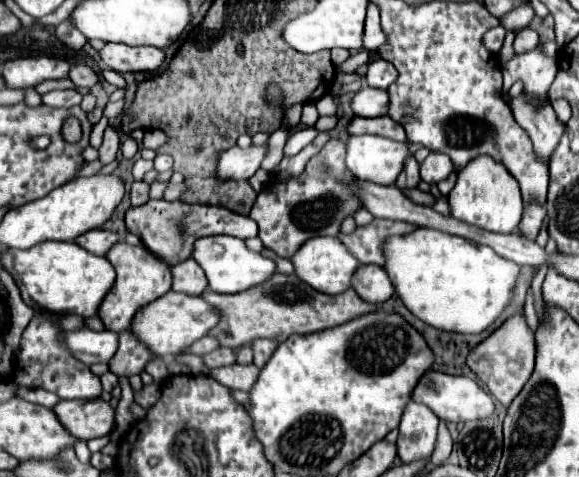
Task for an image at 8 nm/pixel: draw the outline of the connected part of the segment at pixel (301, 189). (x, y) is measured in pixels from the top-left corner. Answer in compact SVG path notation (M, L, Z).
M329 140L323 150L309 160L301 176L287 182L273 180L257 194L249 216L259 224L259 238L263 240L265 248L273 250L277 256L291 258L301 248L301 244L313 236L335 236L343 218L353 216L353 212L361 208L359 200L351 196L349 190L339 184L331 172L325 172L319 166L319 158L323 158L323 162L337 162L337 178L353 178L353 174L345 168L345 144L339 140Z

